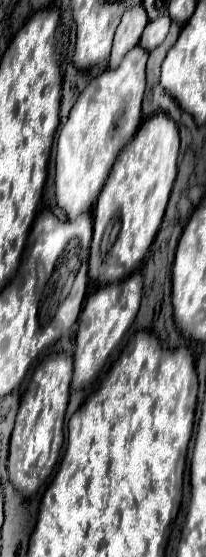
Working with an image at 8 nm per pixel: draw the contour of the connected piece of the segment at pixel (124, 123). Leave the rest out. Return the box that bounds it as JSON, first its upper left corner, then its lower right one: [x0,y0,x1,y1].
[55,47,147,219]

